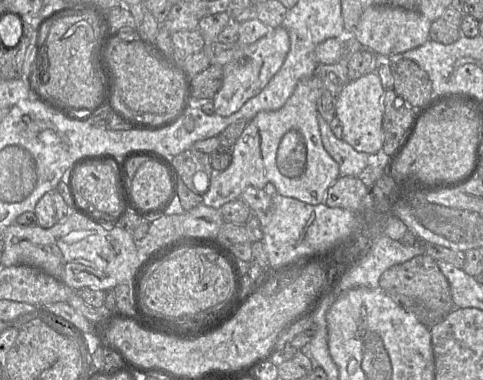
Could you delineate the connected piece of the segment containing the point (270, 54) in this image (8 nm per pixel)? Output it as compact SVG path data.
M283 27L270 29L268 34L256 42L239 46L232 60L223 66L223 83L213 98L214 110L217 115L227 117L238 111L250 98L258 95L268 84L271 78L279 71L290 50L290 38Z

